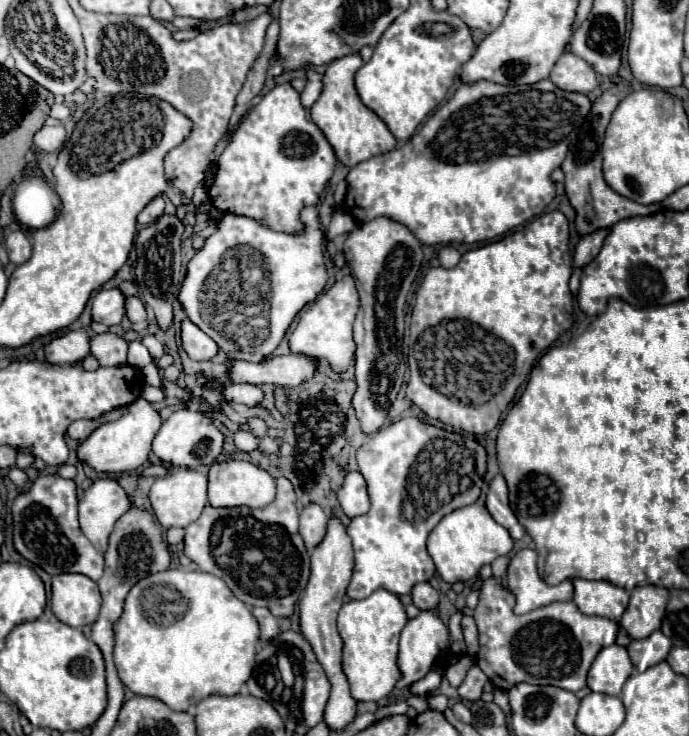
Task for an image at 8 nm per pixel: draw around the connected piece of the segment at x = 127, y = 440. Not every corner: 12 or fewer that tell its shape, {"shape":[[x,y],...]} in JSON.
{"shape":[[139,397],[93,431],[79,461],[103,475],[149,461],[159,413]]}

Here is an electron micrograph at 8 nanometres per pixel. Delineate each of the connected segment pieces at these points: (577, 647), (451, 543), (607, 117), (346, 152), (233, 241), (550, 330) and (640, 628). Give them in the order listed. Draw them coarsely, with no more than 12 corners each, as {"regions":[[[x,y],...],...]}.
{"regions":[[[485,579],[473,617],[477,665],[573,693],[609,621],[571,601],[515,615]],[[473,503],[445,515],[427,551],[443,581],[469,581],[513,549]],[[619,99],[593,103],[561,165],[579,237],[633,215],[651,215],[617,195],[601,175],[603,133]],[[359,55],[329,63],[311,107],[337,161],[397,147],[355,91]],[[225,215],[179,303],[229,361],[261,361],[327,285],[303,235]],[[551,211],[429,269],[407,399],[493,431],[573,323]],[[635,587],[621,627],[647,639],[661,627],[669,591]]]}

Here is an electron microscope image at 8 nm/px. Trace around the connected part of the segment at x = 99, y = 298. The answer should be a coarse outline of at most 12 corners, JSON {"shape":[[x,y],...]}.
{"shape":[[119,287],[101,289],[93,299],[93,319],[121,323],[127,295]]}

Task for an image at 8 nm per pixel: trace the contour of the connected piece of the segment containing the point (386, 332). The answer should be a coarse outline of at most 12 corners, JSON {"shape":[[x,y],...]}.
{"shape":[[357,223],[353,409],[375,435],[403,385],[403,307],[423,245]]}

